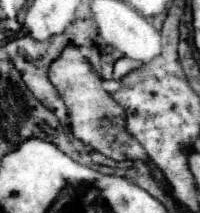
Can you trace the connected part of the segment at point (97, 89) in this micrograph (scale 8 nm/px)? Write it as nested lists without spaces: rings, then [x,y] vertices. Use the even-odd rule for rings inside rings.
[[[66,46],[62,50],[62,54],[52,62],[50,72],[48,72],[50,82],[56,86],[56,90],[60,92],[68,114],[70,114],[70,128],[72,134],[82,140],[84,144],[92,146],[94,150],[102,152],[104,156],[112,158],[112,160],[122,160],[122,158],[130,158],[130,160],[142,160],[144,164],[148,164],[150,172],[156,174],[152,176],[166,192],[170,192],[170,184],[166,182],[164,174],[156,168],[156,164],[148,158],[148,154],[140,148],[140,144],[134,140],[134,136],[126,130],[126,112],[124,108],[114,102],[110,98],[110,94],[102,88],[102,78],[92,70],[90,62],[80,54],[80,50],[76,46]]]

